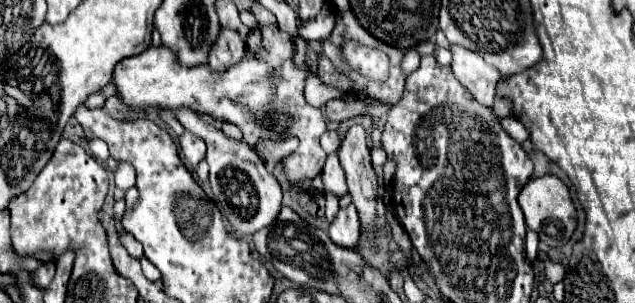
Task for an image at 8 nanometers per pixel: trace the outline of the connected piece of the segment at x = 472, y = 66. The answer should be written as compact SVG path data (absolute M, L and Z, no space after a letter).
M458 45L450 47L452 51L452 71L454 77L462 83L462 87L482 105L492 107L494 105L494 89L500 79L498 69L488 65L482 57L476 53L462 49Z

